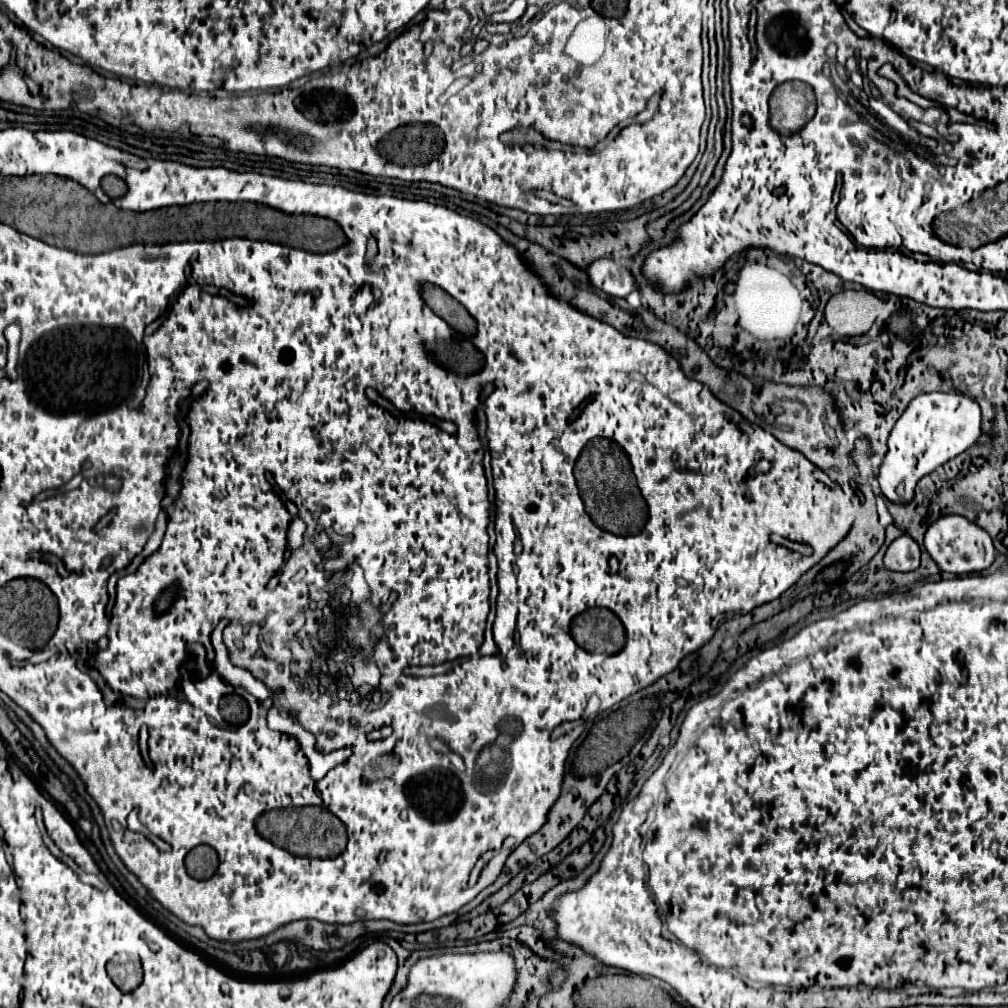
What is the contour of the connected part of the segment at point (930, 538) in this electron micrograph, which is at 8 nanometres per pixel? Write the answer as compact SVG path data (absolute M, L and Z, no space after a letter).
M944 516L938 518L926 532L924 538L924 546L930 552L930 556L934 558L934 562L940 566L940 570L944 572L952 572L952 574L970 574L970 572L982 572L986 568L992 566L994 558L996 558L996 550L992 544L992 538L974 522L968 522L962 516Z

